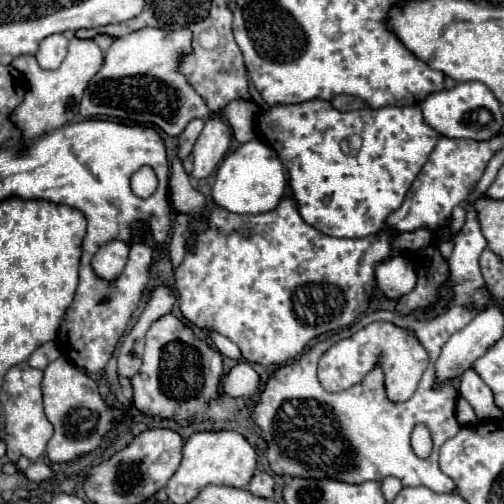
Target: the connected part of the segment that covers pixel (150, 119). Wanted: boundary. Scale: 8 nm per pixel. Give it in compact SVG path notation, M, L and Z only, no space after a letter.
M142 28L116 38L104 52L102 70L98 70L84 90L80 114L84 118L114 116L126 124L152 124L172 136L178 136L190 120L210 116L204 100L178 72L178 58L180 54L190 52L190 42L192 34L186 28L174 32Z

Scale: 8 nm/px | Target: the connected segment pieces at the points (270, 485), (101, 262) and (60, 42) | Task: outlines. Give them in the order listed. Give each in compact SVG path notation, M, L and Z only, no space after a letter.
M256 470L250 484L246 486L248 492L252 492L254 496L260 496L260 498L272 498L274 494L274 480L270 474L262 472L262 470Z
M108 242L104 244L92 258L92 268L100 278L114 280L124 270L128 258L128 244L124 242Z
M50 34L48 38L44 38L36 54L40 68L44 70L58 68L66 56L66 46L68 46L68 40L62 34Z

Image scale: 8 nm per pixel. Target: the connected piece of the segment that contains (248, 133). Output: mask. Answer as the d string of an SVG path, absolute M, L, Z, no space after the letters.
M238 99L230 102L223 110L223 116L228 118L233 137L244 144L254 138L254 118L258 106L252 100Z

